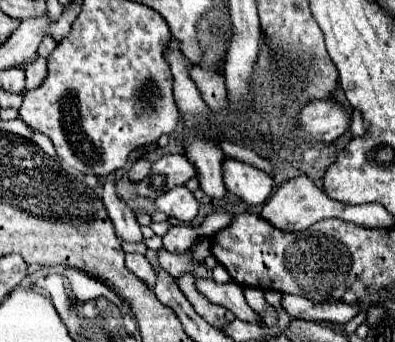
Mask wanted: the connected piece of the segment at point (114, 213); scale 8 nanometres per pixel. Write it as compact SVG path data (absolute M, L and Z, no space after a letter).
M109 176L103 186L103 204L109 212L109 218L111 218L115 230L117 230L117 236L121 240L127 240L127 242L141 242L143 240L133 208L125 200L121 200L115 192L113 176Z

